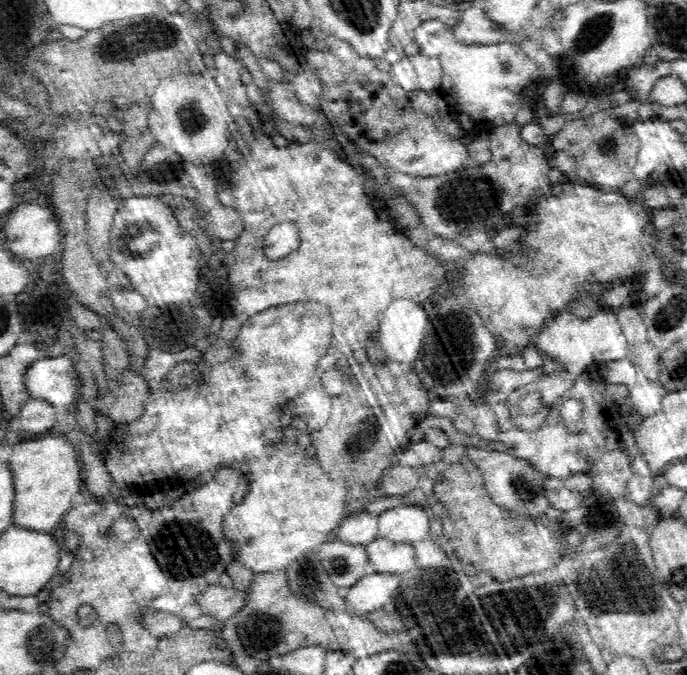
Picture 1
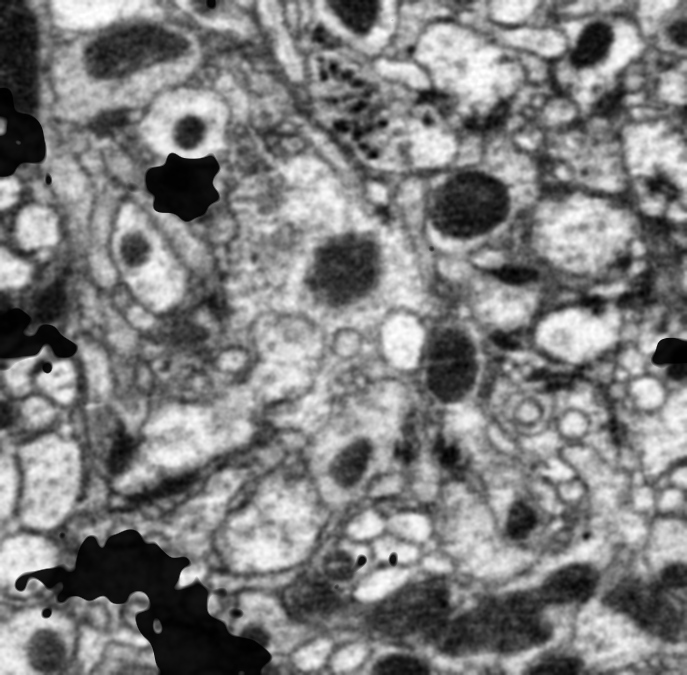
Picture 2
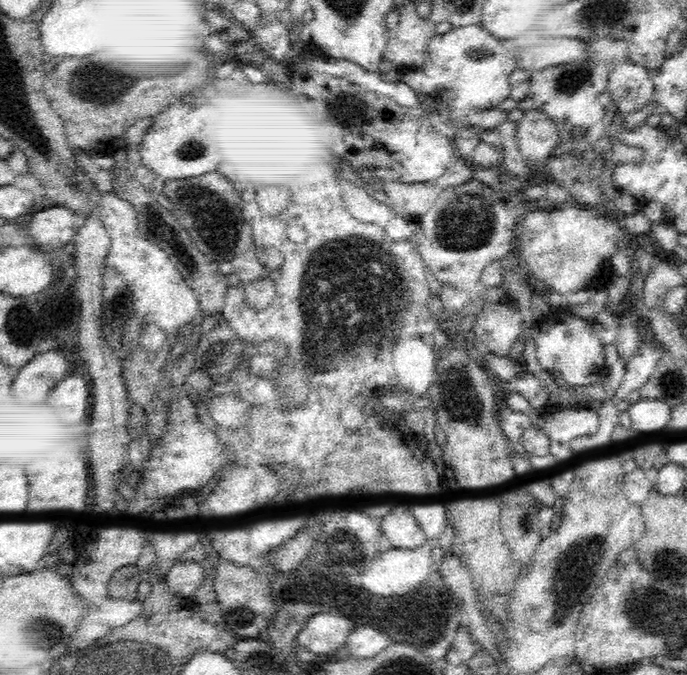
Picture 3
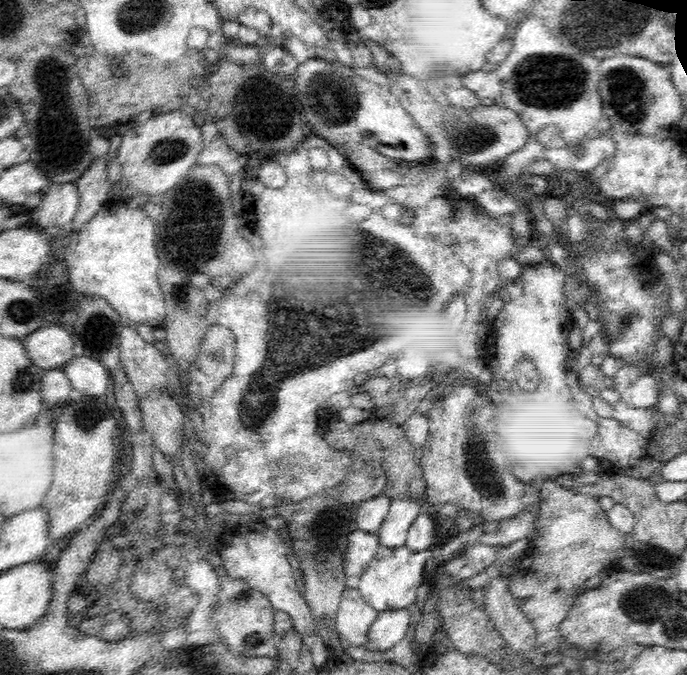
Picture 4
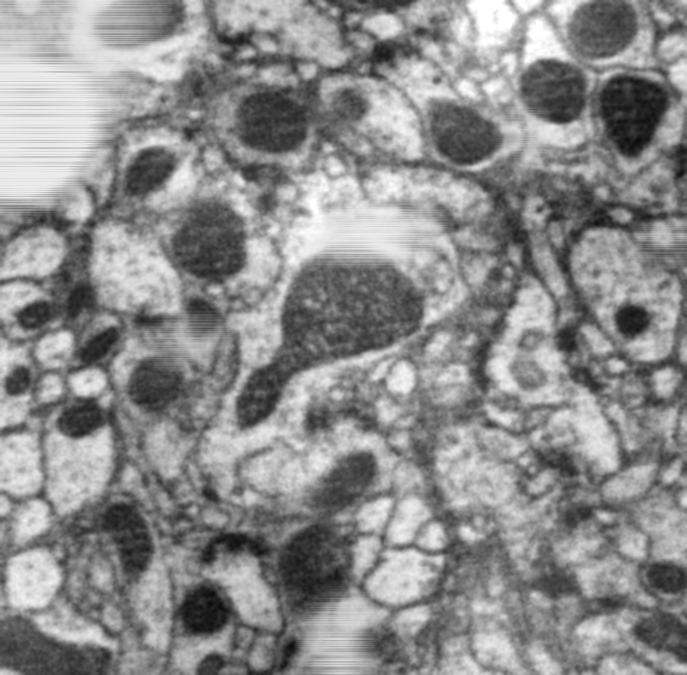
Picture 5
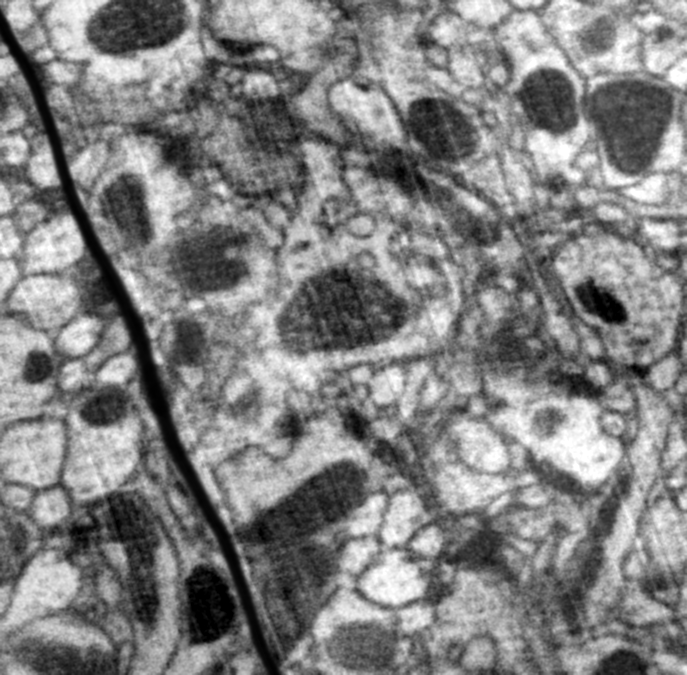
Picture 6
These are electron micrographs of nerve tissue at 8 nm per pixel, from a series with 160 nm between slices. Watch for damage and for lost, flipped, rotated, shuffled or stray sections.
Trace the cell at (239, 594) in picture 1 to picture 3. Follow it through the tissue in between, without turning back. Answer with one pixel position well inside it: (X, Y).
(184, 578)

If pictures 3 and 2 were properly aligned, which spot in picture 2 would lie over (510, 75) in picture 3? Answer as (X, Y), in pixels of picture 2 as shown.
(515, 63)

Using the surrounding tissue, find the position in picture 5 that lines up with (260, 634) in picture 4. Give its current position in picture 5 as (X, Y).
(233, 648)

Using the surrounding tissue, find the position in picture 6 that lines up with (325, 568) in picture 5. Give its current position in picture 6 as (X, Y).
(314, 573)

